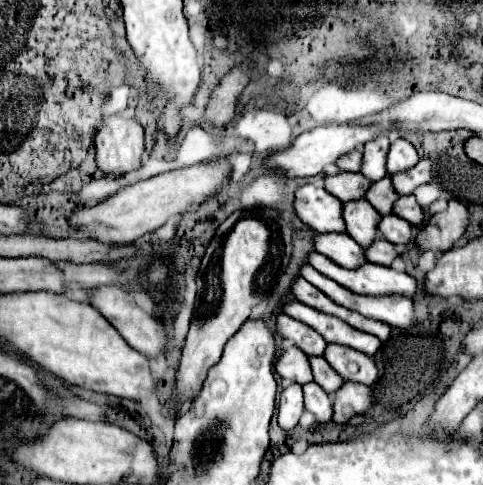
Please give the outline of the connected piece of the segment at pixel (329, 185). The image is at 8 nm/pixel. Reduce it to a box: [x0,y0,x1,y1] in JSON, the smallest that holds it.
[324,172,370,202]

